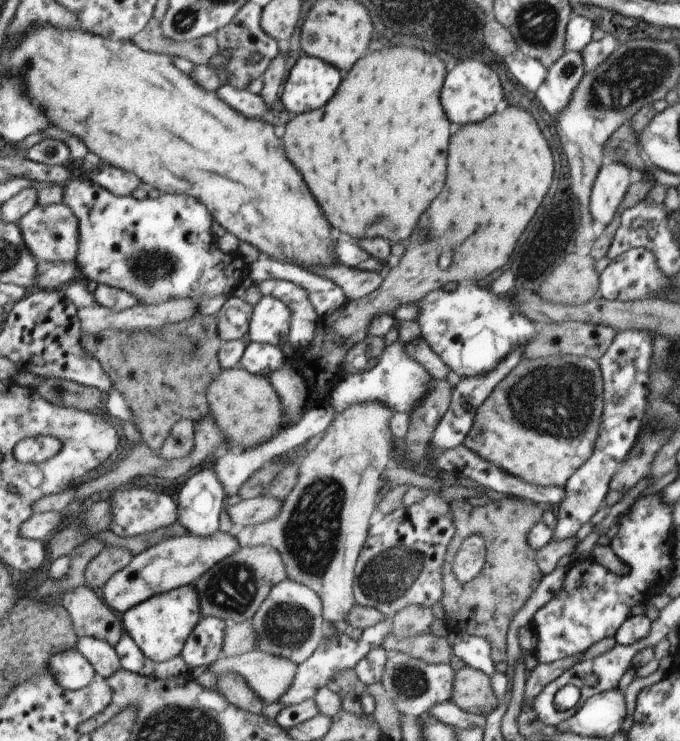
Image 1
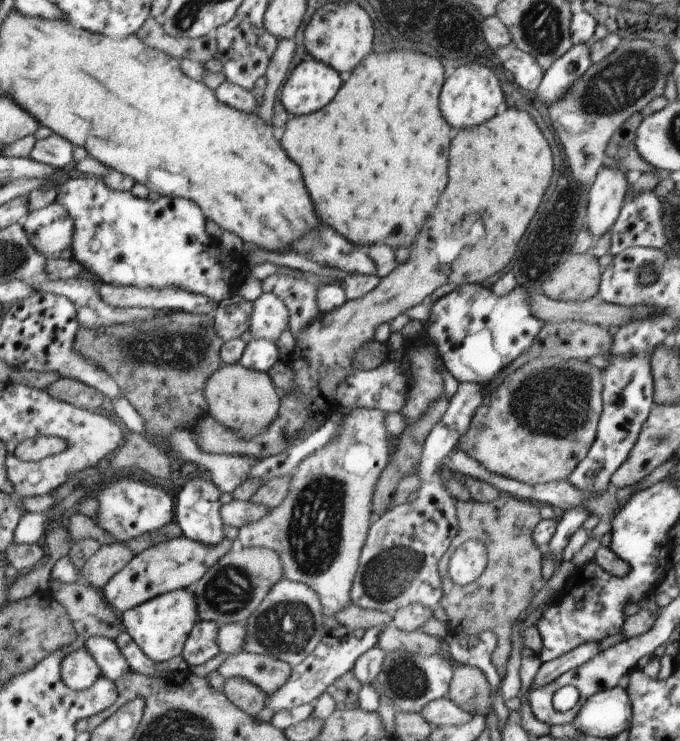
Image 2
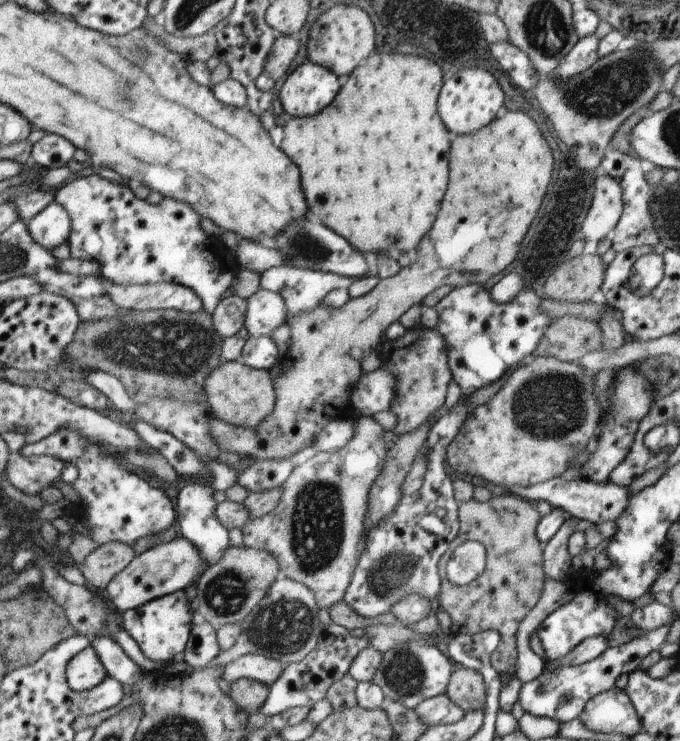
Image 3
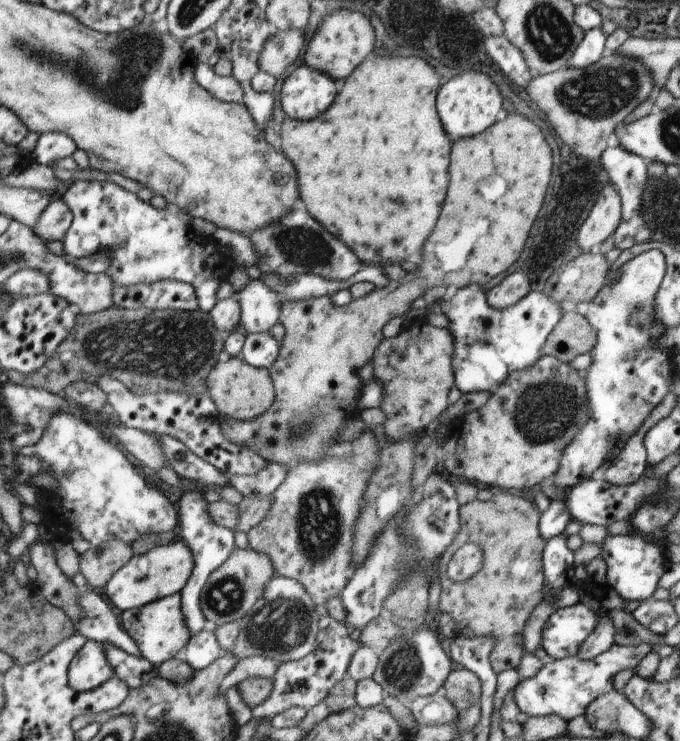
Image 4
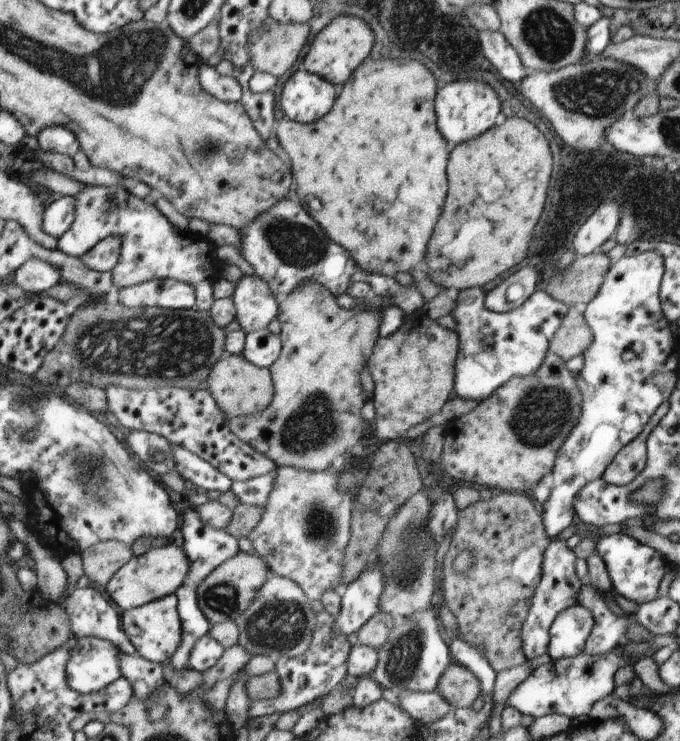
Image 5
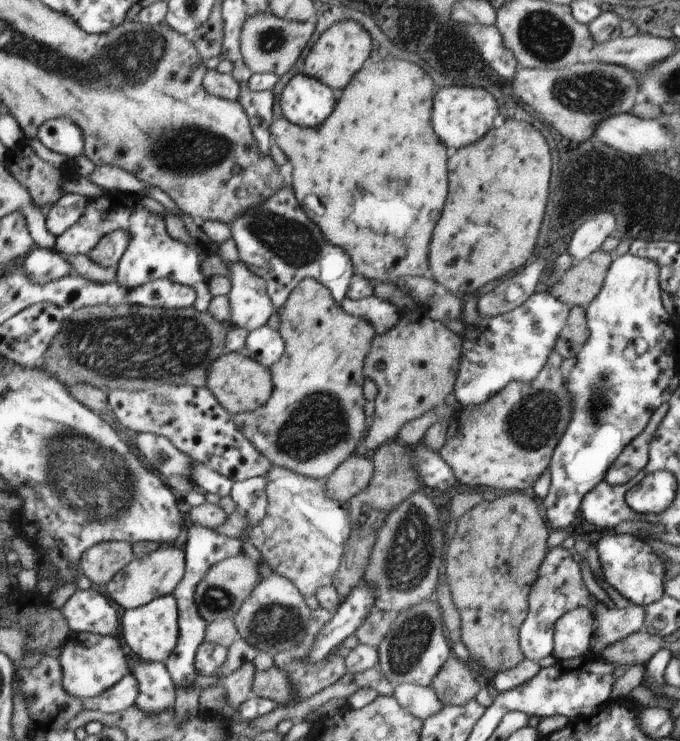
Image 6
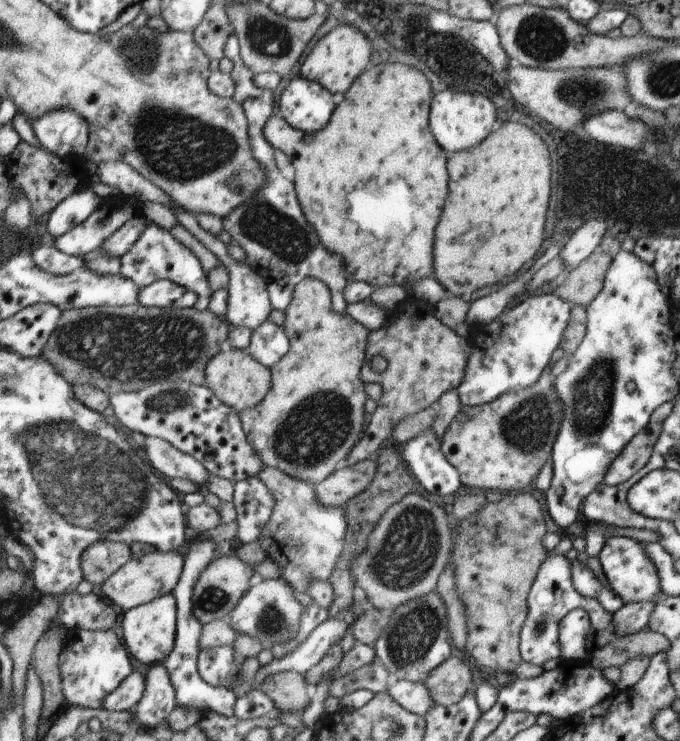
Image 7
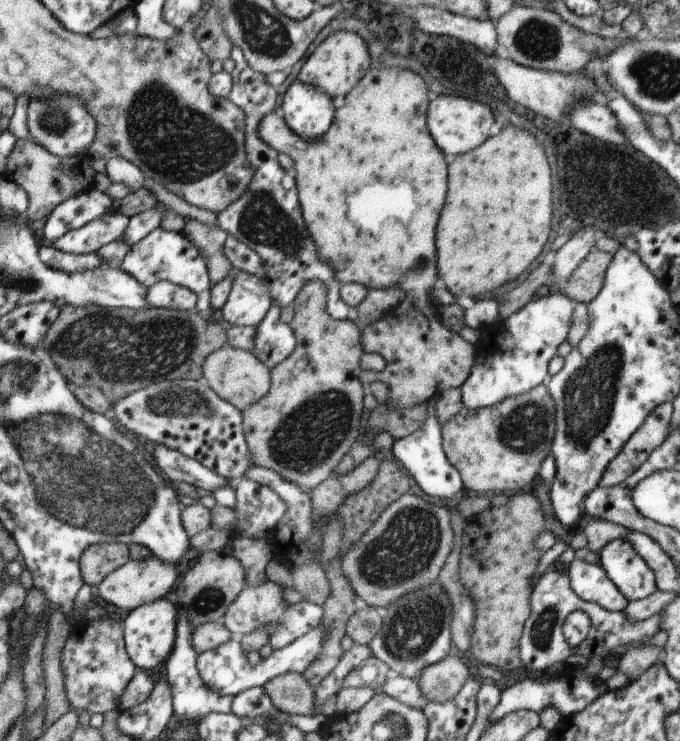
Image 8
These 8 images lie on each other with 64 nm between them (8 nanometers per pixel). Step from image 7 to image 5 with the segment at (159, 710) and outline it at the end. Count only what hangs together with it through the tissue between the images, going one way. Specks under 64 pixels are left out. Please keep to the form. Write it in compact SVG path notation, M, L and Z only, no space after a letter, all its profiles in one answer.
M137 651L132 654L121 653L119 661L122 676L132 684L134 697L138 700L148 700L167 684L163 664L145 659Z

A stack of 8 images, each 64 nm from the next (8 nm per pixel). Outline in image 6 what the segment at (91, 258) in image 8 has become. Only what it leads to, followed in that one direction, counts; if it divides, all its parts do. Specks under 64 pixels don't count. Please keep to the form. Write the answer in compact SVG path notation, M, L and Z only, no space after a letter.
M40 247L24 260L23 265L36 284L56 282L72 272L72 262L66 260L66 255L57 248L48 250Z

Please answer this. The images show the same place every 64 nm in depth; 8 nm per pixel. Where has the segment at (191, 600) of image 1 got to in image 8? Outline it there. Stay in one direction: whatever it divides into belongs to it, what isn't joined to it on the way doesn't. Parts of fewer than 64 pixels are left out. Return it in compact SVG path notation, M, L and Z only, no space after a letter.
M168 598L155 600L152 604L144 604L134 611L129 611L124 620L123 639L126 641L127 652L138 670L156 670L174 654L174 616L176 610L168 602Z

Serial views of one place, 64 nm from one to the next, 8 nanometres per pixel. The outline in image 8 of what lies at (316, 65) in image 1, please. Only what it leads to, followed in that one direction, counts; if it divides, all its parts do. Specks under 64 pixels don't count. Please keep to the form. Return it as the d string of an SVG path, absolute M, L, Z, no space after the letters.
M299 81L284 94L282 108L290 128L306 140L324 136L336 112L329 93Z

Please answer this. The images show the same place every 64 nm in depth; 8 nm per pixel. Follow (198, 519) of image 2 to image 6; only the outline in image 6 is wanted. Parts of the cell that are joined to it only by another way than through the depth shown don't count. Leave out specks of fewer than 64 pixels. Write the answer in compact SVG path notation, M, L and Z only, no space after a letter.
M192 524L187 529L187 542L184 552L187 553L187 575L183 576L182 582L173 592L176 600L179 600L179 647L175 648L174 654L166 660L165 664L176 686L182 688L182 690L188 690L188 688L196 688L196 674L198 672L194 664L194 656L196 656L198 646L204 641L206 627L208 626L208 623L202 618L201 614L198 614L198 608L196 608L194 595L197 584L214 564L242 552L242 541L239 538L219 534L210 528L204 528L200 524Z

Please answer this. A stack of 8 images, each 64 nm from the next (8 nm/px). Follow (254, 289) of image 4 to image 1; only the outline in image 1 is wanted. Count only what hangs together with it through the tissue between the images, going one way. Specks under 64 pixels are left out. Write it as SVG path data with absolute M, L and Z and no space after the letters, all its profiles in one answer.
M262 296L253 308L248 341L284 346L292 323L288 305L272 296Z

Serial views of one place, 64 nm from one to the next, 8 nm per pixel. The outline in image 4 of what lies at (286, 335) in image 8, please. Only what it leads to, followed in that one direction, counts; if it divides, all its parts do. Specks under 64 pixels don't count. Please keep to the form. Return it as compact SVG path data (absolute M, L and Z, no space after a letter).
M270 333L246 335L247 340L243 344L240 357L256 368L269 369L274 366L279 358L282 344L278 344Z

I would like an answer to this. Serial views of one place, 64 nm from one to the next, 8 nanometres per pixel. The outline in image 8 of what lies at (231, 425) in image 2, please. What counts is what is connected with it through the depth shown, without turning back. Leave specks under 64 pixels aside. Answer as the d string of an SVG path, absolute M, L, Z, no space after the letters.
M228 344L212 354L203 364L203 380L222 400L239 411L246 411L271 390L272 372L255 353Z

